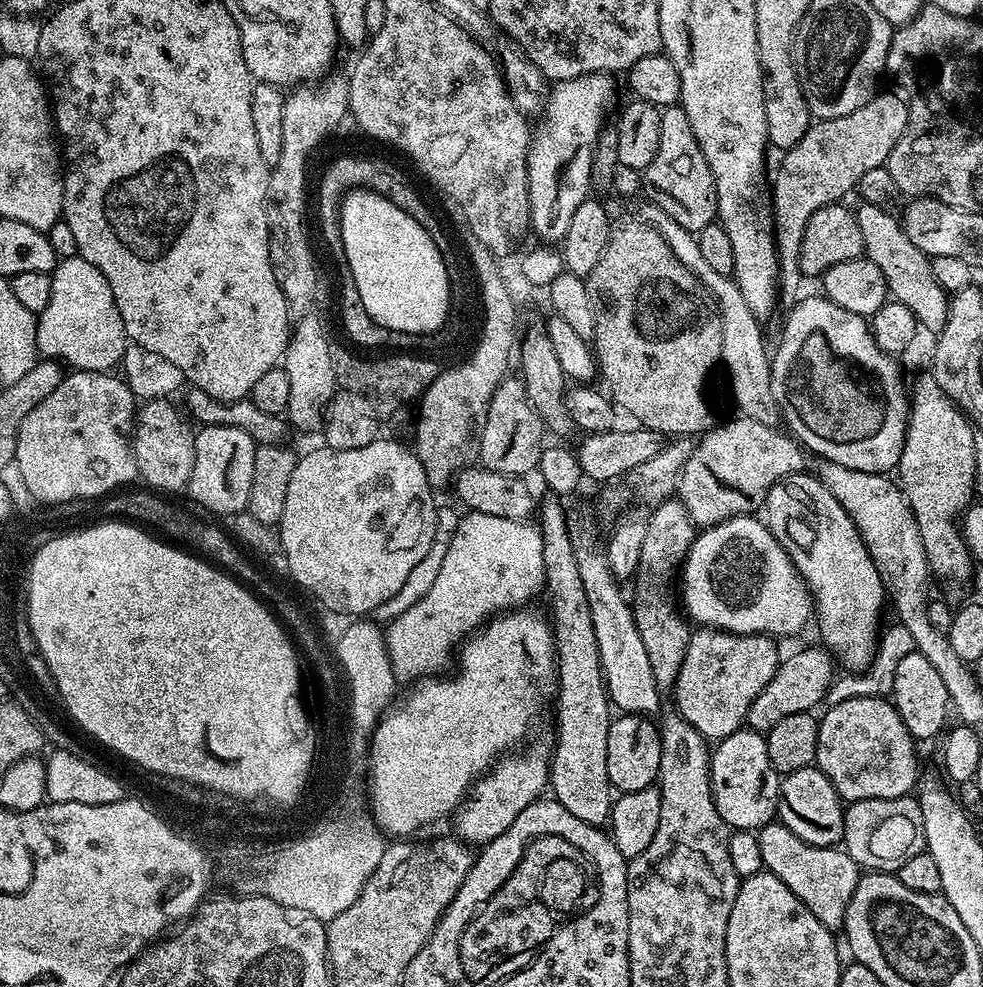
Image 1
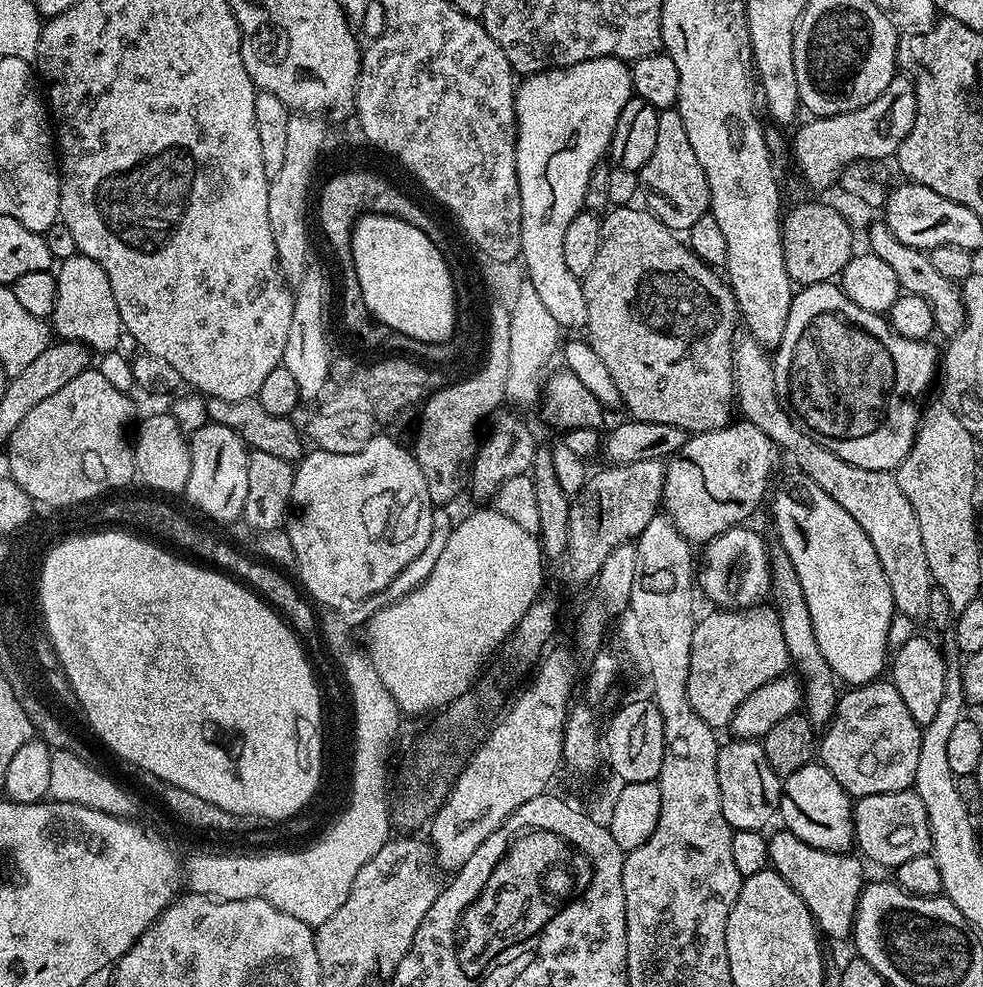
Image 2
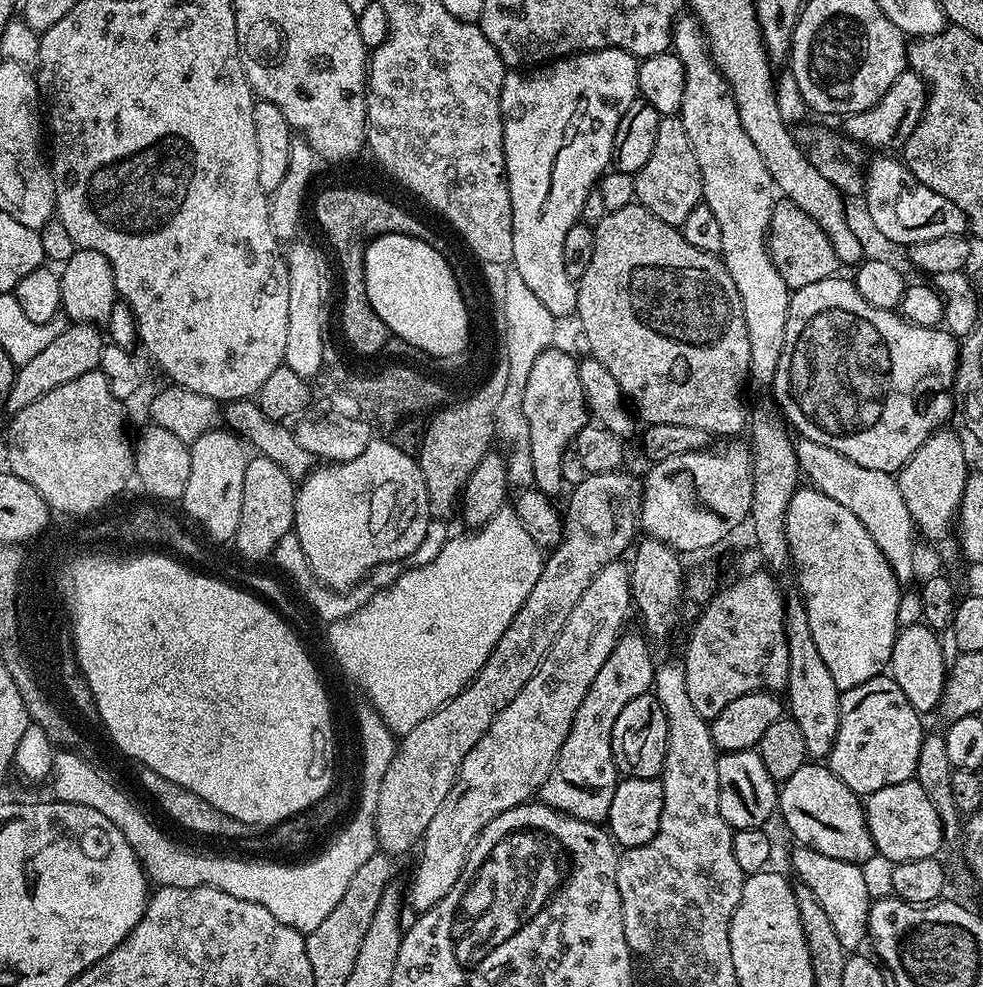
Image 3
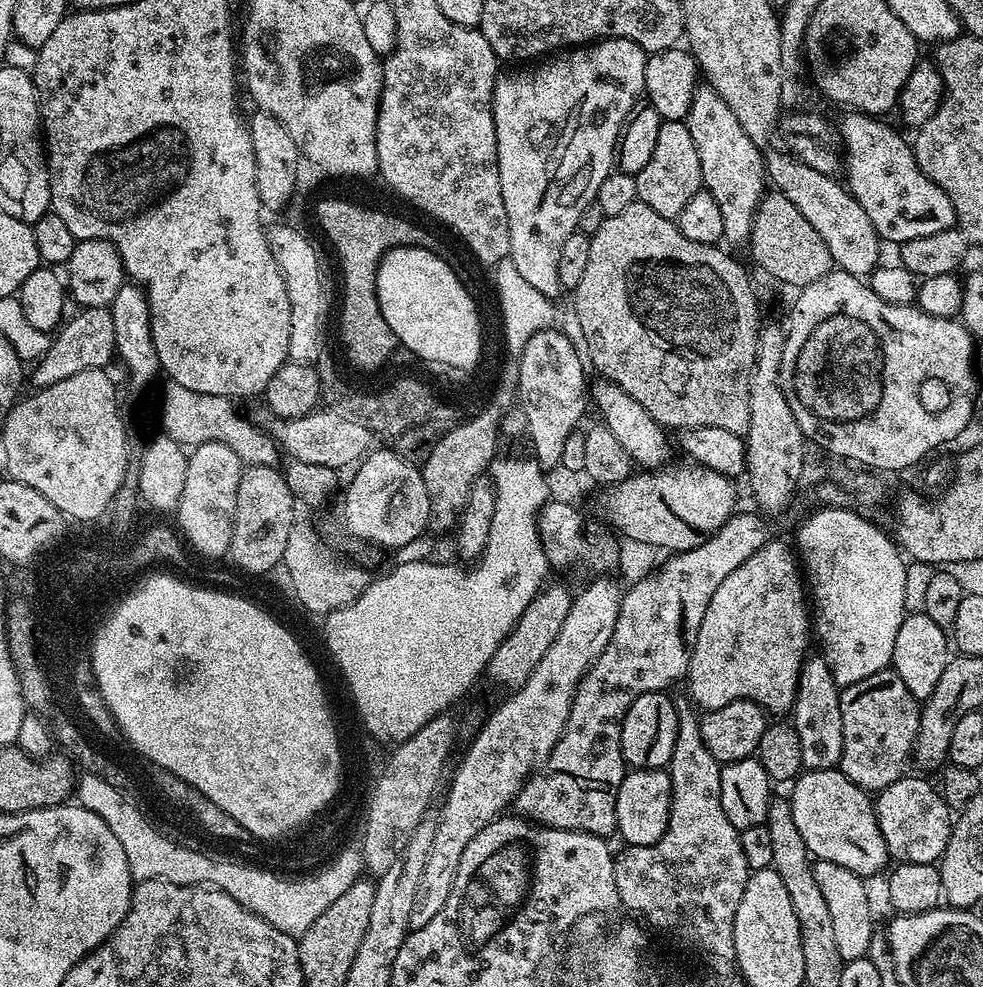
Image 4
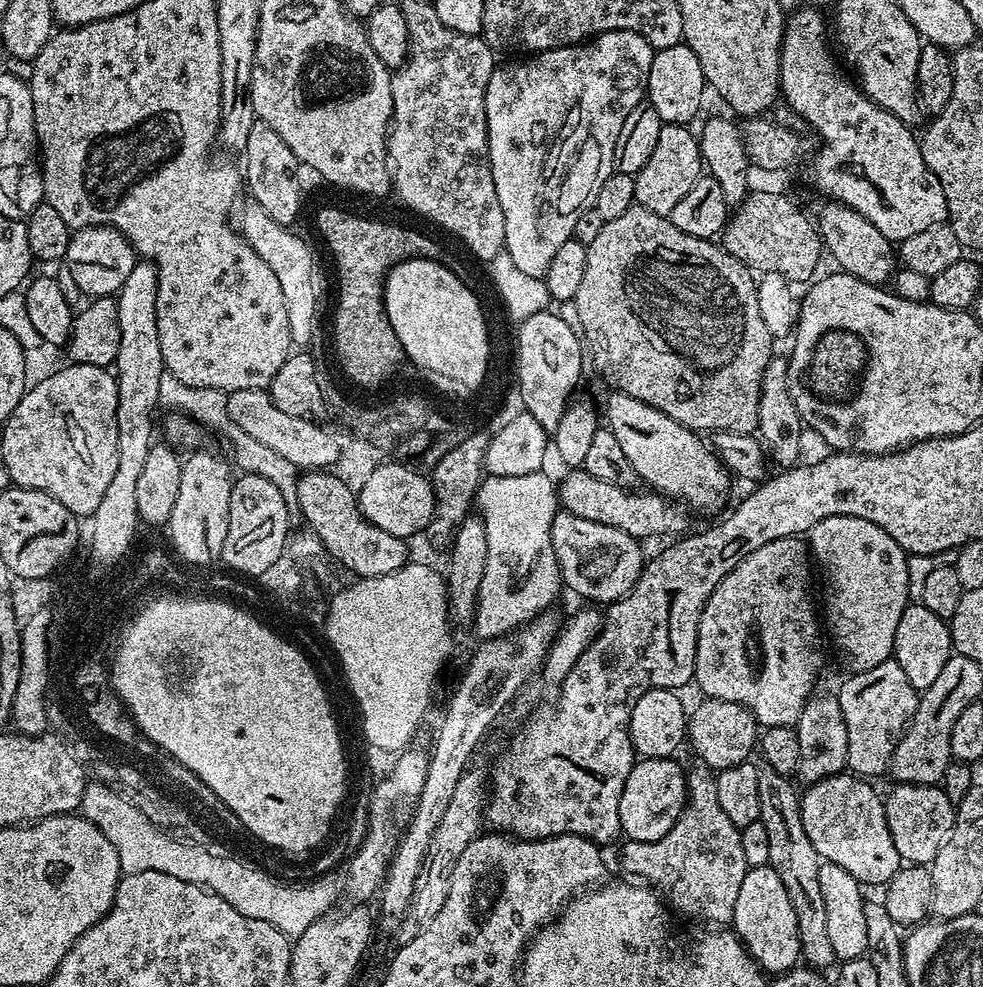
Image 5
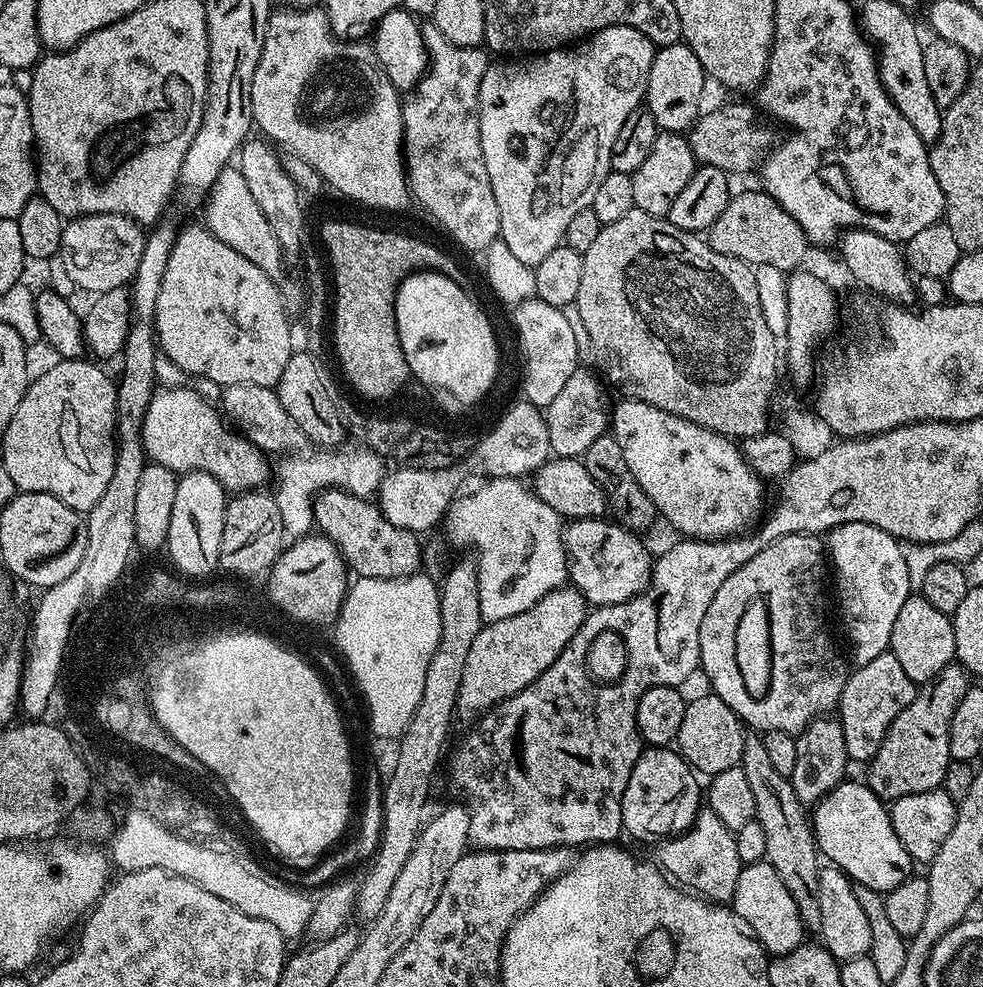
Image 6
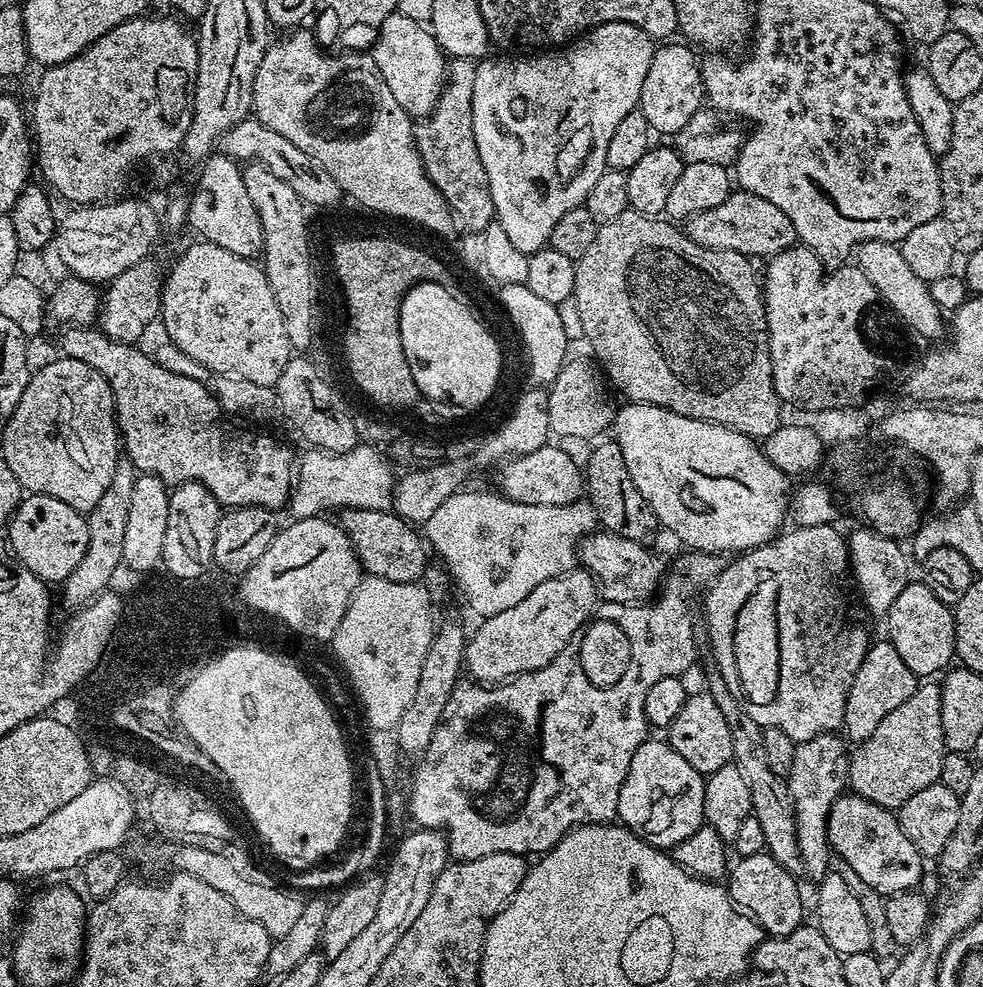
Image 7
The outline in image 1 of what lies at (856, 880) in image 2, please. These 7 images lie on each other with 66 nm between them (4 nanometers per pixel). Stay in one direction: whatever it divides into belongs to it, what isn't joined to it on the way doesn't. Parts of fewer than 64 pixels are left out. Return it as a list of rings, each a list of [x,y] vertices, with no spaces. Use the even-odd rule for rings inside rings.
[[[779,822],[765,824],[758,832],[758,850],[762,850],[762,862],[765,869],[786,882],[788,889],[798,897],[822,922],[822,926],[833,930],[840,930],[844,927],[846,918],[846,906],[850,906],[850,898],[858,886],[862,869],[860,865],[850,858],[843,847],[814,846],[810,842],[802,842],[798,834],[794,834]]]

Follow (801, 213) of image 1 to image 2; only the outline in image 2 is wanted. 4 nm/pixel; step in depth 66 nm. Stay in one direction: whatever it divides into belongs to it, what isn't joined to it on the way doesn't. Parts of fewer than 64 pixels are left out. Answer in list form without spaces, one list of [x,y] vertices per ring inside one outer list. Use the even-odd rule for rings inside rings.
[[[897,74],[890,86],[886,86],[886,90],[874,98],[874,102],[858,110],[812,118],[809,124],[801,123],[795,129],[796,141],[790,144],[790,152],[792,148],[801,178],[812,188],[828,188],[837,183],[838,169],[843,165],[853,164],[856,160],[884,162],[887,156],[888,159],[895,157],[906,134],[910,134],[914,126],[917,110],[918,102],[912,81],[907,75]]]

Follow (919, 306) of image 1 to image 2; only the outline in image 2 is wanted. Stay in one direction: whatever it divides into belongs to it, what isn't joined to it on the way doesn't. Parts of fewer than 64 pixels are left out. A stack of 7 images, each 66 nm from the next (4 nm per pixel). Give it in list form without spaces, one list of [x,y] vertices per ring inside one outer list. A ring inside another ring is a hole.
[[[877,222],[868,228],[868,246],[867,251],[878,258],[882,258],[894,270],[894,275],[898,278],[901,289],[904,292],[914,294],[918,298],[926,298],[933,314],[934,329],[937,333],[941,332],[944,338],[951,338],[958,332],[964,324],[964,303],[960,293],[960,284],[950,278],[942,278],[938,270],[930,263],[928,252],[906,246],[894,238],[887,224]]]

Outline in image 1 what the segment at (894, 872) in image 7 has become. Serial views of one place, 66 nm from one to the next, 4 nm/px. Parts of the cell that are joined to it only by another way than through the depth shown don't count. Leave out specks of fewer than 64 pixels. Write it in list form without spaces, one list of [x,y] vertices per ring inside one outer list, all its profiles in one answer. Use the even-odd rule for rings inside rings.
[[[813,766],[787,773],[780,781],[779,823],[785,824],[802,842],[827,848],[839,845],[844,834],[845,805],[834,790],[830,778]]]

